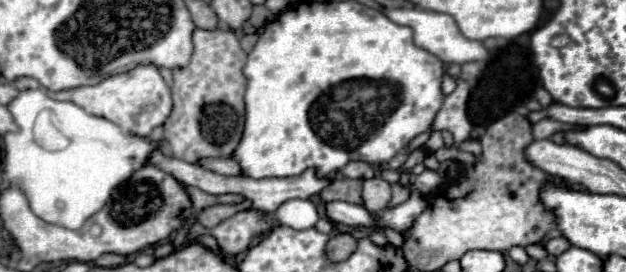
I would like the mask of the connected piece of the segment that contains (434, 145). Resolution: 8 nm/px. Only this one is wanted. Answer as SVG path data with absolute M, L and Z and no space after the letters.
M432 131L430 133L430 139L420 147L424 153L434 153L438 151L440 147L444 147L444 139L442 139L442 133L440 131Z

